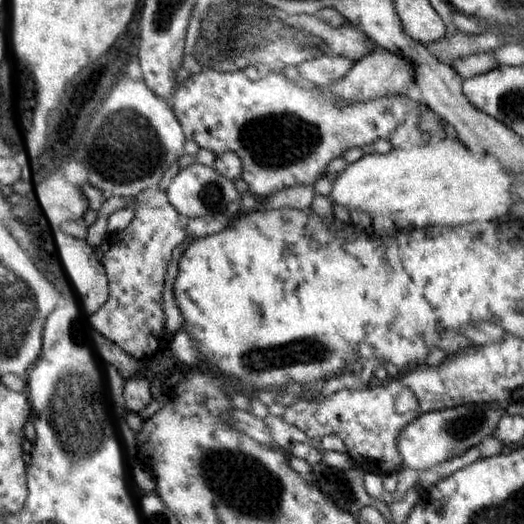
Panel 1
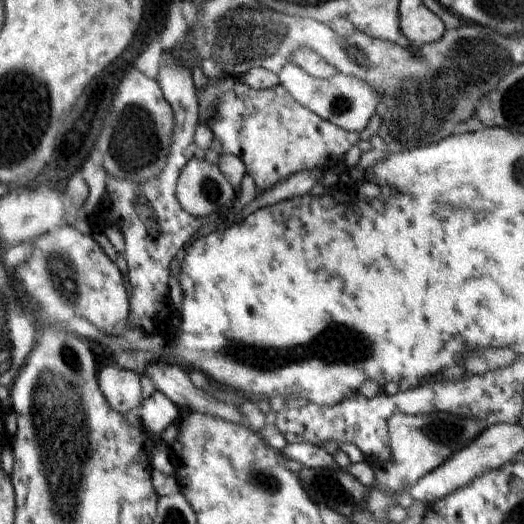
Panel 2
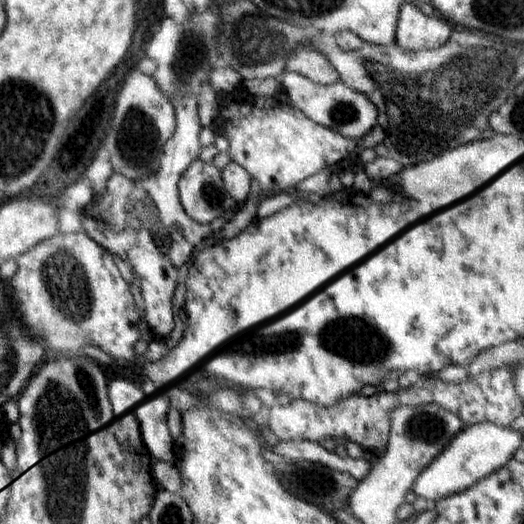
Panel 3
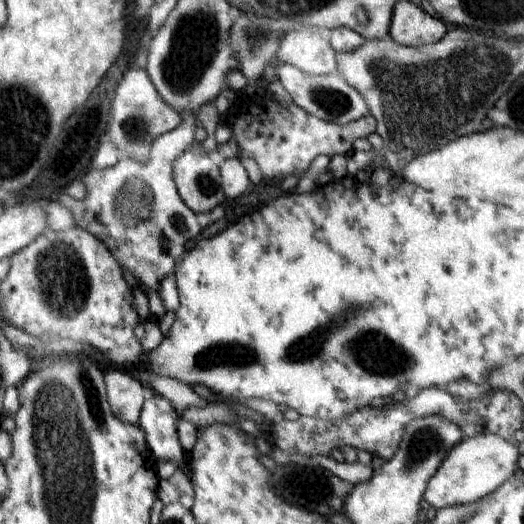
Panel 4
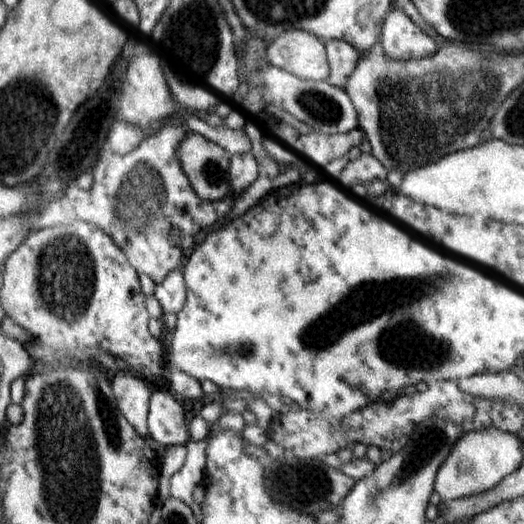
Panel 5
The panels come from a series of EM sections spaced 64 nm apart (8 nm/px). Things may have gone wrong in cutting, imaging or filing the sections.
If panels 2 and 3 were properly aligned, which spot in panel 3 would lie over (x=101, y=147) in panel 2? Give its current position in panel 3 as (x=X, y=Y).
(x=103, y=151)

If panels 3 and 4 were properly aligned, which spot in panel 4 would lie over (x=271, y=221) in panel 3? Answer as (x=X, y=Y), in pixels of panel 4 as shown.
(x=265, y=212)

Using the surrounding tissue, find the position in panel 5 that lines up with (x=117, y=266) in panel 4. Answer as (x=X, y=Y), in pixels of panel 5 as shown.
(x=122, y=259)

